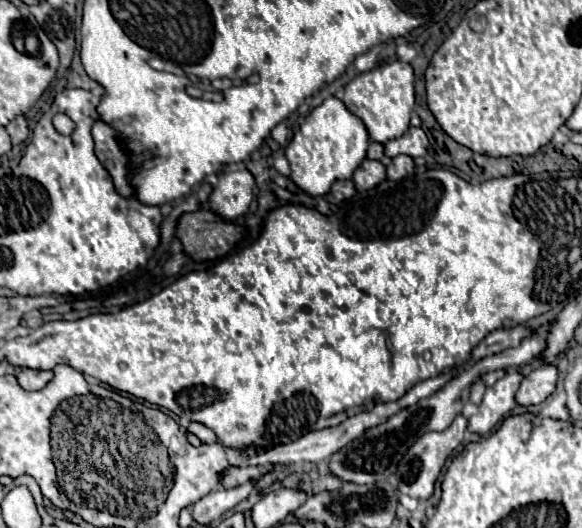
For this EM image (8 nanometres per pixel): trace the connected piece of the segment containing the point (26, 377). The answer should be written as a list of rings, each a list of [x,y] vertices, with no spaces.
[[[21,370],[21,374],[17,376],[21,388],[25,390],[41,390],[49,380],[53,378],[53,372],[51,370]]]

